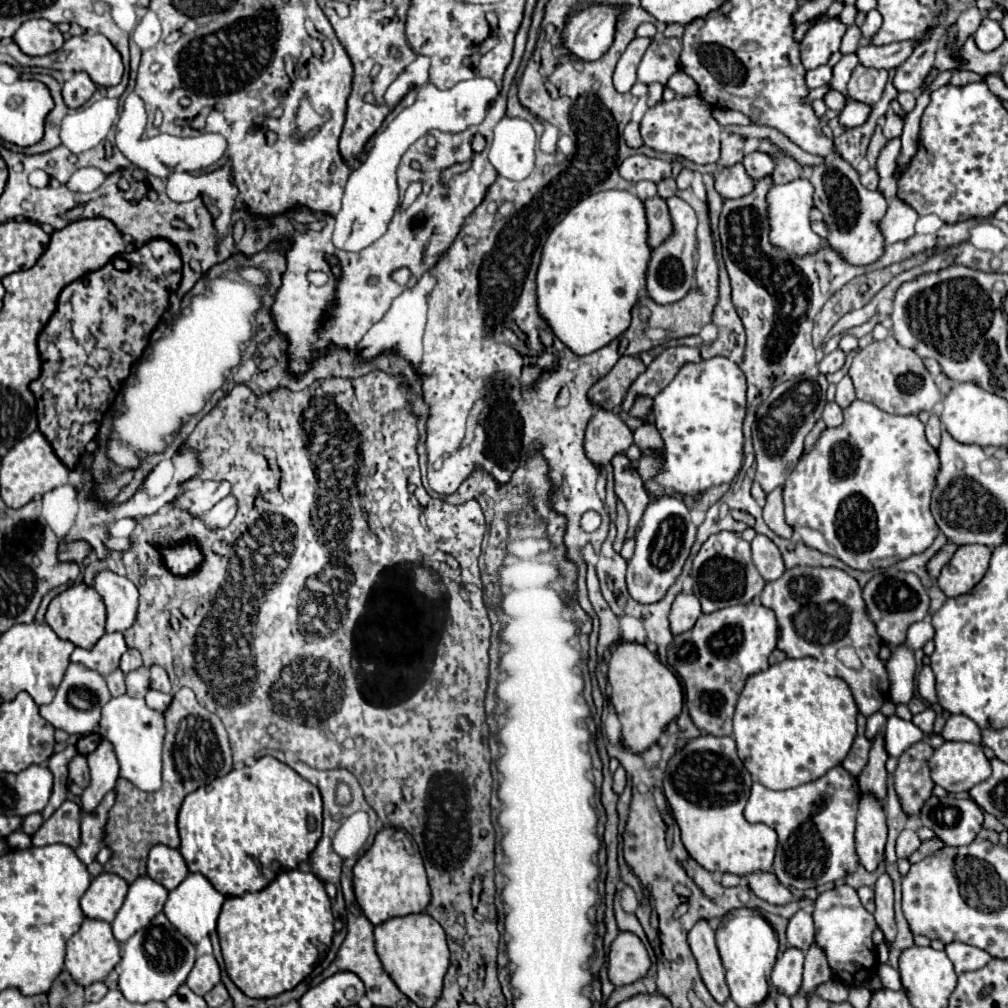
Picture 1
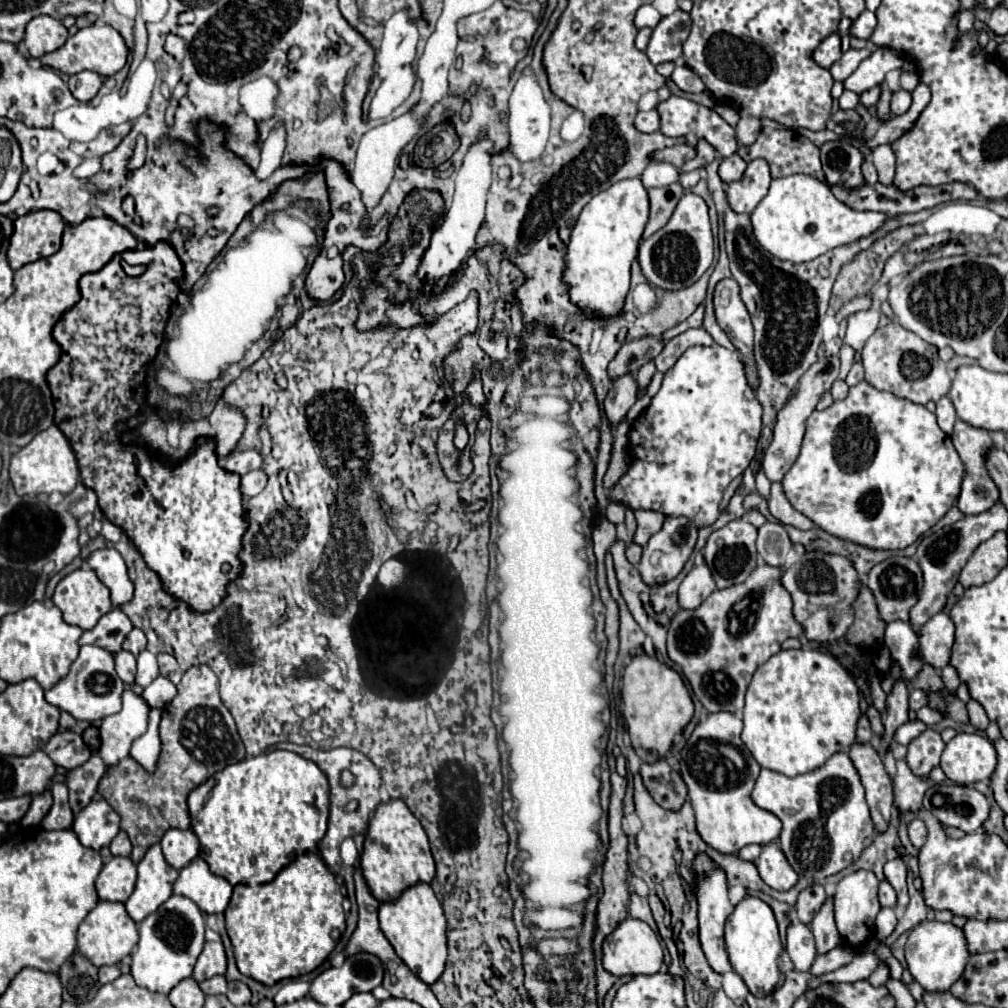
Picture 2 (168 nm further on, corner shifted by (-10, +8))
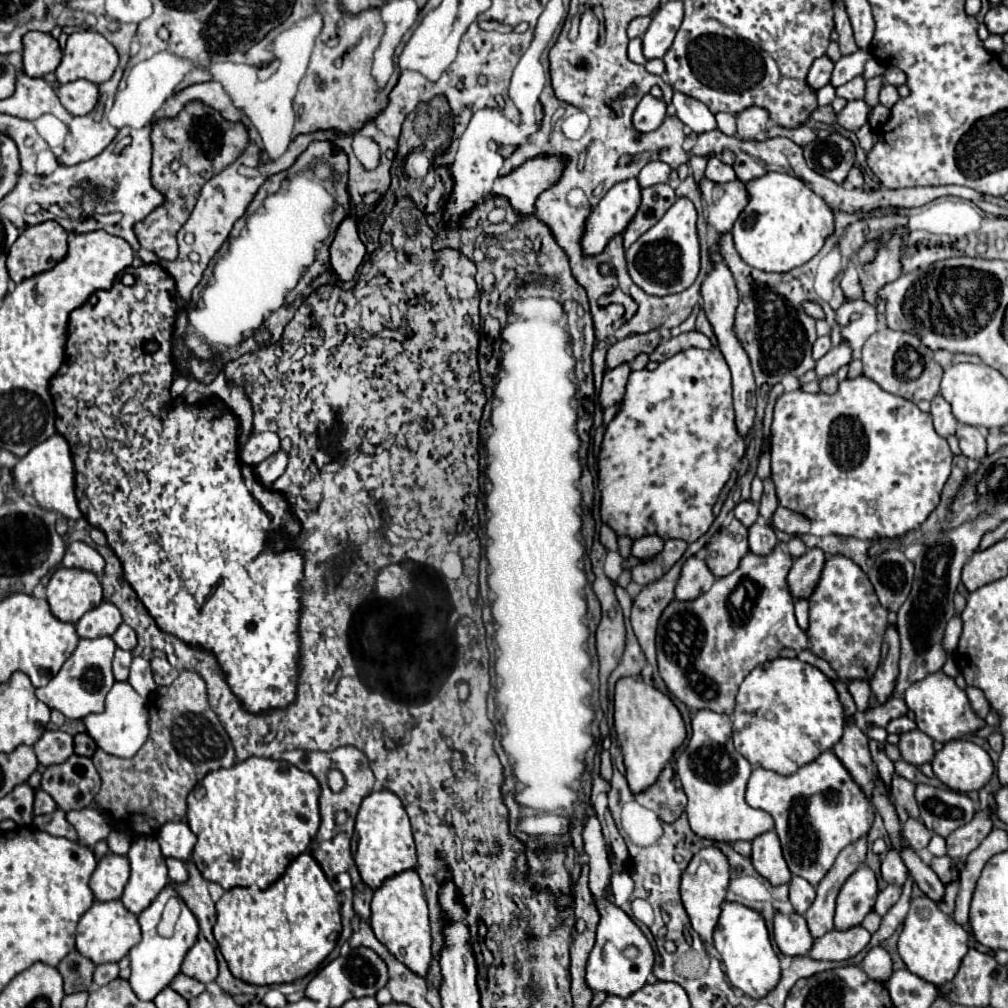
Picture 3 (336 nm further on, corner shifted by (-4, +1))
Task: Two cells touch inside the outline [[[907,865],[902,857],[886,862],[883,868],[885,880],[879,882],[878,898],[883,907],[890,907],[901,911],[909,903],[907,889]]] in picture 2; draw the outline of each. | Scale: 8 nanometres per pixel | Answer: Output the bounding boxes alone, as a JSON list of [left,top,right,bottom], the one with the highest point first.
[[883,857,909,911],[878,880,897,909]]

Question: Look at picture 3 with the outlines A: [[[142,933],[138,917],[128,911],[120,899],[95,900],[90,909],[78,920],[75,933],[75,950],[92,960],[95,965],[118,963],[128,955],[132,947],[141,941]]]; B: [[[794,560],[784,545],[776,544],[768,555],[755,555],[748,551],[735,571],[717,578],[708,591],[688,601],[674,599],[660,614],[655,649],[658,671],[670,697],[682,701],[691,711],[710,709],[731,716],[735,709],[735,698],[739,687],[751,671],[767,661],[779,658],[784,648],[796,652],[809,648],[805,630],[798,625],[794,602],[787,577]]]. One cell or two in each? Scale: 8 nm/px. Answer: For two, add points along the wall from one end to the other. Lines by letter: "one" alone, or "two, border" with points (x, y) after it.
A: one
B: one

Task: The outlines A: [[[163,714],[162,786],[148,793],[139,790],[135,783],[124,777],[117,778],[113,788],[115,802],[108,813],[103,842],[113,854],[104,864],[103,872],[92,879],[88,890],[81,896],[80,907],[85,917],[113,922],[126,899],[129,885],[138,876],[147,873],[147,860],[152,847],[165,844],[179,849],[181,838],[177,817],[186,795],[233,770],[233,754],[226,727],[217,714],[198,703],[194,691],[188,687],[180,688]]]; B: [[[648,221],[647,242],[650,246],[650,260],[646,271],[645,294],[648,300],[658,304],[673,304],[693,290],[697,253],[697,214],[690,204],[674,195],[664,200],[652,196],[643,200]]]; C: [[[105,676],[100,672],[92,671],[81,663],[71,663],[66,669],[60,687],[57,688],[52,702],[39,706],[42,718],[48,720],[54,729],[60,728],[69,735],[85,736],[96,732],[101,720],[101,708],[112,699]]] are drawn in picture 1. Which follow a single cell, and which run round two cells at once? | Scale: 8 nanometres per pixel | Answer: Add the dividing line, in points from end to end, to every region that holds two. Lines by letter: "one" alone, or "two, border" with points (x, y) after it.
A: two, border (103, 871), (116, 873), (129, 884)
B: two, border (667, 200), (666, 205), (671, 220), (671, 231), (658, 246), (651, 249)
C: one

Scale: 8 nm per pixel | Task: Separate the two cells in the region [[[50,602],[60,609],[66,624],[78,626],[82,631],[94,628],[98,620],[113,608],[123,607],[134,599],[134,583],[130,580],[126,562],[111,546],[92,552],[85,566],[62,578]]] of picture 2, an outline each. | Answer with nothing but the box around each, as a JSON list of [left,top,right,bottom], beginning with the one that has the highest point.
[[85,546,135,609],[50,566,113,631]]

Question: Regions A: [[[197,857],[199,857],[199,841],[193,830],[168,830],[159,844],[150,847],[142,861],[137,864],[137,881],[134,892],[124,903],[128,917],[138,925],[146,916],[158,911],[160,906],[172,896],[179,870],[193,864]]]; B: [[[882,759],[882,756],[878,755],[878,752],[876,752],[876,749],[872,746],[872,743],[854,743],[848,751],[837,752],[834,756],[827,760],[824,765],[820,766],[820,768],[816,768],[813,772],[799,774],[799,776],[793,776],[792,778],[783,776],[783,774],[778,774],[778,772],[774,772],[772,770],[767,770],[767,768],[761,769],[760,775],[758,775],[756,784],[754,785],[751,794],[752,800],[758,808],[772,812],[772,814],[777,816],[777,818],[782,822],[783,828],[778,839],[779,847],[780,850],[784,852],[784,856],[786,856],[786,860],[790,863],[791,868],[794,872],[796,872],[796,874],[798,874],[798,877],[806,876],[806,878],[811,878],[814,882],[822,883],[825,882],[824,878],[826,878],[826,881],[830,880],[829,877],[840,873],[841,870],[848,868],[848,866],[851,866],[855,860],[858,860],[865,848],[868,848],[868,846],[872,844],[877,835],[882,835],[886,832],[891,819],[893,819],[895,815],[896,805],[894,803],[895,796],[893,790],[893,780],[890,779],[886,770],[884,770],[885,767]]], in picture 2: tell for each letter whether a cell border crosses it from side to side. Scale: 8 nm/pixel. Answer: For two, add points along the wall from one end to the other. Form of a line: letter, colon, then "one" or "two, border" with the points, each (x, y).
A: two, border (159, 844), (163, 858), (178, 870)
B: two, border (847, 751), (864, 788), (864, 797), (872, 828), (877, 834)

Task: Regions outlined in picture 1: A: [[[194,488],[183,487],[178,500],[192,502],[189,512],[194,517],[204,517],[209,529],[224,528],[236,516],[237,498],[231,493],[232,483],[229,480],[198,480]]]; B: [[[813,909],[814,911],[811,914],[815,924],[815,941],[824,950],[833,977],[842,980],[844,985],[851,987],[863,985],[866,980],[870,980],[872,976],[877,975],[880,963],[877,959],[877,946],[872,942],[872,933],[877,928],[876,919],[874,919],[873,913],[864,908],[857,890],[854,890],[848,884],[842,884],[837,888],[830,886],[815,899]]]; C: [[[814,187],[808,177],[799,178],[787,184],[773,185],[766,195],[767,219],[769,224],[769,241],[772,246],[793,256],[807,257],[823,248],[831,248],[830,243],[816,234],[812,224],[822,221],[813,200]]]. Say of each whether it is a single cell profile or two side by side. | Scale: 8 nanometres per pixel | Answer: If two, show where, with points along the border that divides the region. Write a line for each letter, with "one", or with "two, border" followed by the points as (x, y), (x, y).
A: two, border (231, 493), (217, 501), (203, 514)
B: one
C: one

